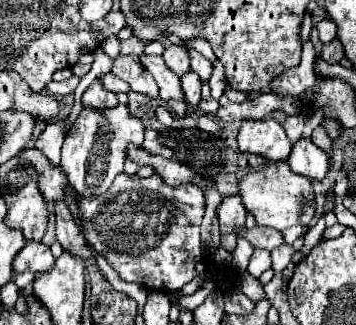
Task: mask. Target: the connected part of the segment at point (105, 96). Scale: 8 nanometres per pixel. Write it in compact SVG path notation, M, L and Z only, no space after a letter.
M102 76L96 78L90 88L84 92L82 96L82 104L88 106L88 108L112 108L112 106L118 106L118 98L114 92L106 90L102 86Z

